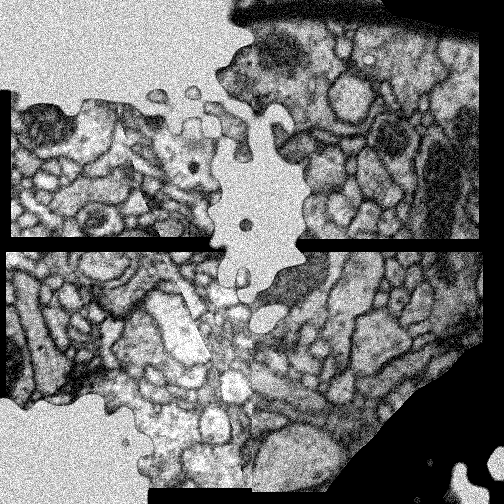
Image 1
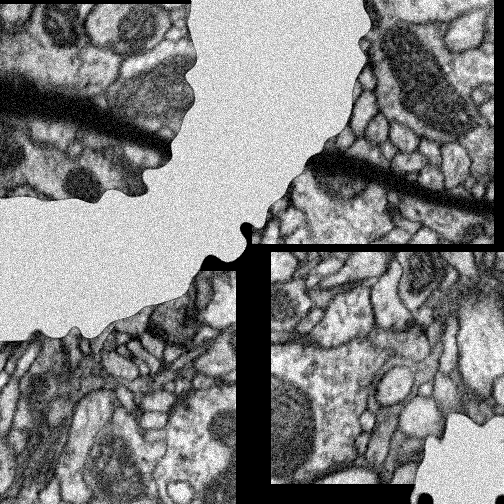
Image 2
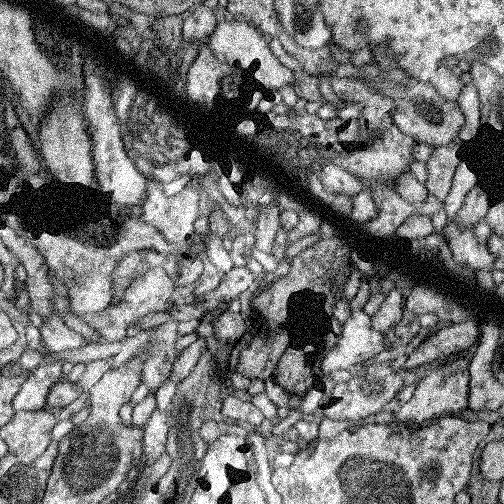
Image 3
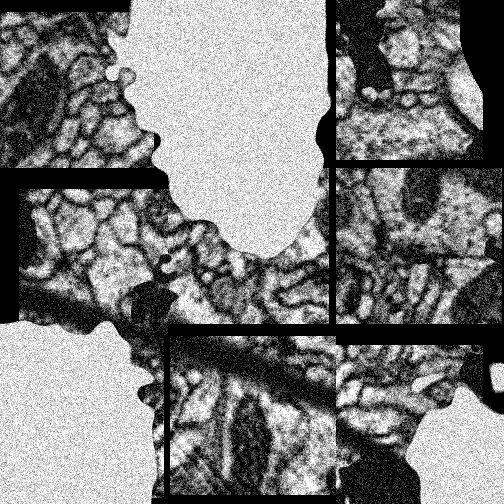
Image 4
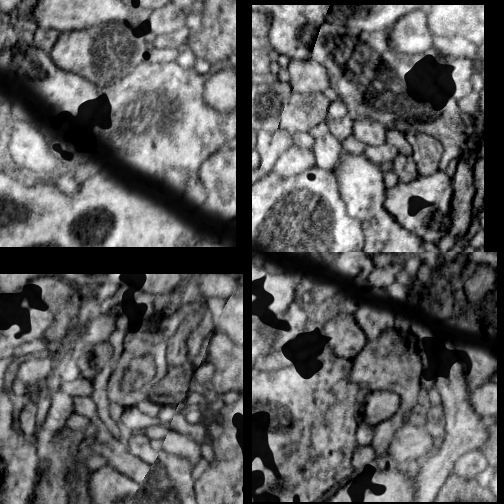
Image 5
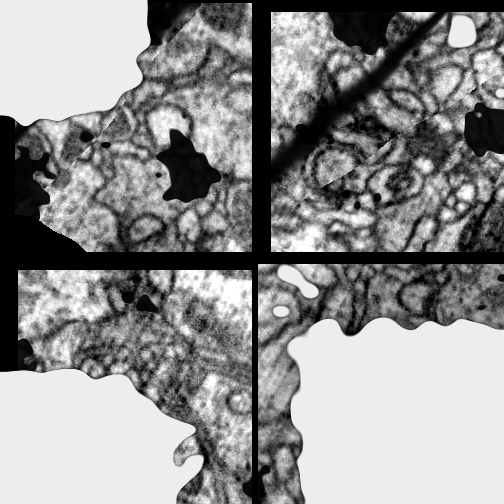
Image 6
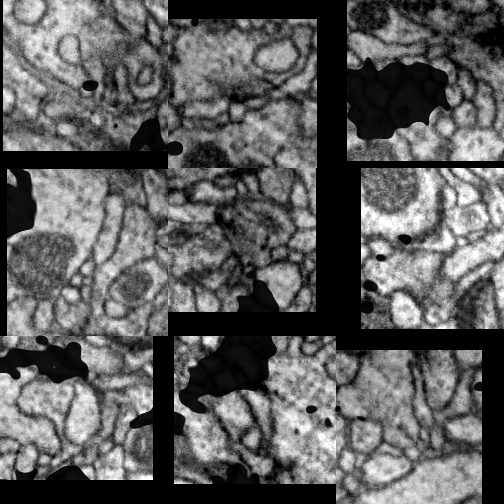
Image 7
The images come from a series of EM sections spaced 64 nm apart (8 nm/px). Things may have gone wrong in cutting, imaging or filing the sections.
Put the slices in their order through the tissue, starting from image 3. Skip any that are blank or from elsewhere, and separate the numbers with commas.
3, 2, 4, 5, 1, 6, 7

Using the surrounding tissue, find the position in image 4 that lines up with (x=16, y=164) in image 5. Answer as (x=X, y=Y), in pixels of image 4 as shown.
(x=209, y=418)

